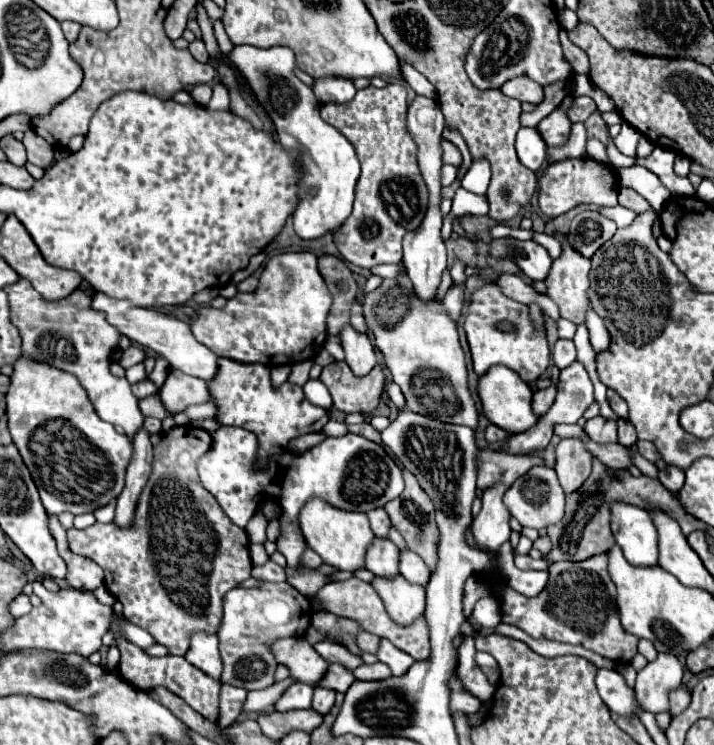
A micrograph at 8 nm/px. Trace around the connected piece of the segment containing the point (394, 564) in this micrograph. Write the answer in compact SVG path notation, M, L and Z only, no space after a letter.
M376 537L366 553L366 569L378 577L392 579L398 575L398 557L400 549L390 539Z

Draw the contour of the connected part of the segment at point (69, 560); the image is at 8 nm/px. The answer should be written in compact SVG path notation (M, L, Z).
M50 515L50 531L58 543L60 557L68 565L68 575L66 575L68 585L76 589L90 589L90 591L98 589L104 583L102 569L88 557L78 557L76 553L70 553L70 547L66 541L66 529L58 523L56 515Z

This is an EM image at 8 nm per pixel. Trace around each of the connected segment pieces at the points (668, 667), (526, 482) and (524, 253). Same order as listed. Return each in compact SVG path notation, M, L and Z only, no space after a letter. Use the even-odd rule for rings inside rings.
M658 653L656 661L648 663L636 677L636 699L644 711L660 713L668 711L670 691L682 685L684 669L680 661L670 653Z
M536 465L534 469L530 469L530 473L526 473L524 477L520 477L518 481L512 483L512 487L504 493L504 505L524 527L542 529L542 527L548 527L548 525L562 521L562 517L564 517L564 493L562 493L562 487L558 483L556 471L550 467L544 467L544 465Z
M502 237L490 241L490 257L492 259L512 259L526 277L530 279L546 279L550 269L550 255L548 251L538 245L536 241L520 241L514 237Z

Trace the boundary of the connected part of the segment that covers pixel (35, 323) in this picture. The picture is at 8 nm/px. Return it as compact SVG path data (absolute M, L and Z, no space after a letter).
M20 279L4 291L10 299L10 319L22 337L22 357L36 359L72 373L88 391L98 417L108 423L122 425L126 435L132 439L136 429L142 425L144 415L138 409L138 399L130 391L130 383L126 379L114 377L110 371L112 353L120 349L118 343L122 335L106 321L104 313L92 309L92 295L84 289L76 289L60 301L46 301L26 279Z

